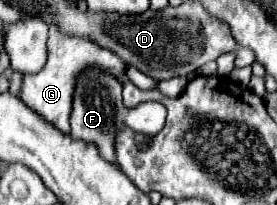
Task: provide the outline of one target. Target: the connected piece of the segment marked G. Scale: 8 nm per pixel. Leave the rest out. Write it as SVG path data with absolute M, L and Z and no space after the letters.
M50 24L50 30L48 30L46 46L48 46L48 52L46 52L48 58L46 58L46 64L44 64L42 72L22 76L22 86L20 86L18 98L30 110L38 112L46 122L54 124L60 132L70 132L68 118L70 118L70 110L72 110L72 94L74 94L74 84L76 84L78 74L82 70L90 68L90 66L96 66L96 68L106 70L106 72L118 76L120 80L124 80L126 62L122 62L120 56L116 56L114 52L110 52L106 48L100 48L98 44L94 44L86 38L66 36L66 34L58 32L56 28L52 28L52 24Z

